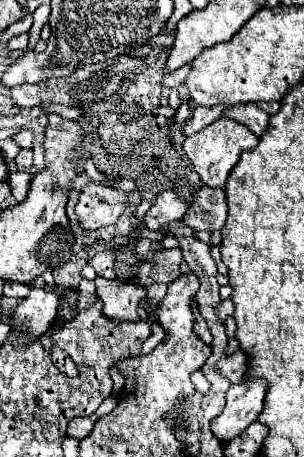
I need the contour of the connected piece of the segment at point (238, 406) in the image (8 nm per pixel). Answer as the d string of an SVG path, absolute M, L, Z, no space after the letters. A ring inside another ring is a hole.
M245 379L239 385L231 385L227 391L227 405L223 413L211 421L211 431L219 441L229 441L243 433L253 421L257 421L259 413L263 411L263 399L267 393L267 383L263 379Z

